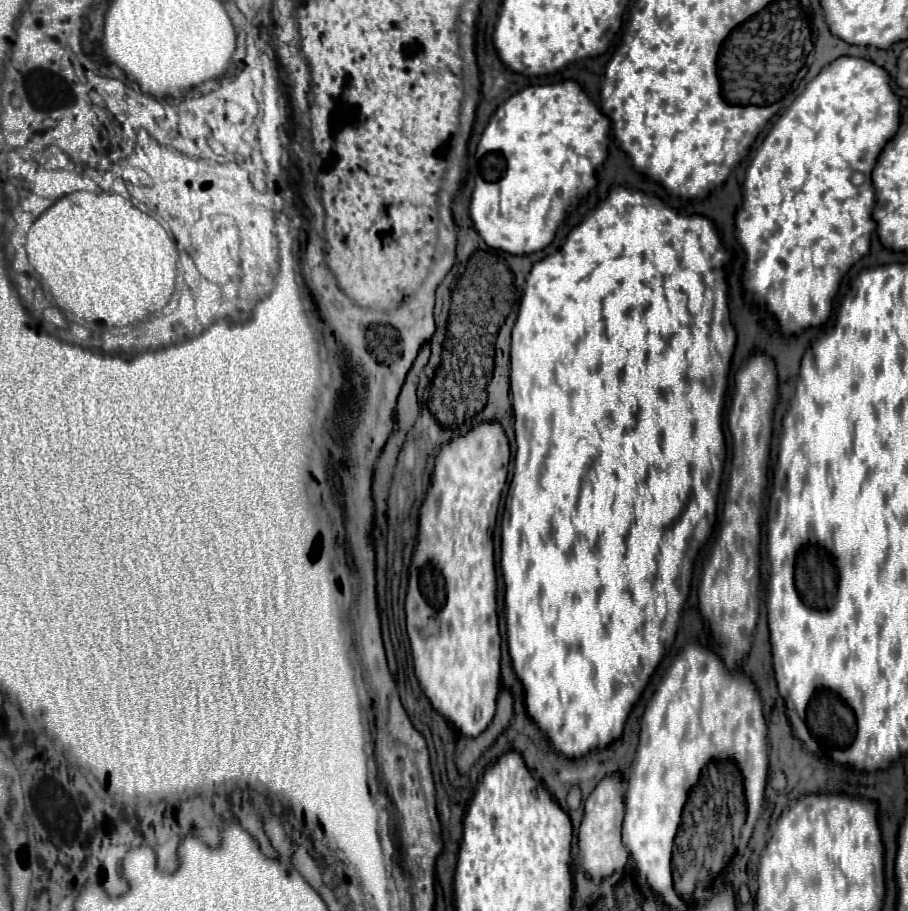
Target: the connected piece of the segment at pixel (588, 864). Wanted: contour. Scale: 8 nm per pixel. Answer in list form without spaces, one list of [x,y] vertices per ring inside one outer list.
[[[605,777],[585,801],[585,817],[579,829],[579,859],[585,875],[593,881],[613,875],[619,867],[627,865],[627,851],[621,843],[623,823],[623,783],[619,777]]]

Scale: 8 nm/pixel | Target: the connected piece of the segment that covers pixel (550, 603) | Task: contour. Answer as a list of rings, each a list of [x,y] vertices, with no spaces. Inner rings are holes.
[[[619,187],[571,229],[559,253],[533,265],[523,289],[519,317],[511,337],[511,399],[517,453],[501,523],[505,625],[513,671],[523,687],[525,711],[545,733],[551,749],[565,759],[585,757],[595,749],[609,747],[621,737],[633,705],[663,659],[667,645],[675,637],[679,615],[685,597],[689,595],[693,559],[716,523],[716,497],[725,456],[721,407],[735,347],[735,331],[731,327],[723,281],[723,267],[727,261],[729,253],[723,249],[709,219],[699,215],[679,215],[657,197]],[[721,321],[723,335],[715,329],[715,325],[721,327]]]

